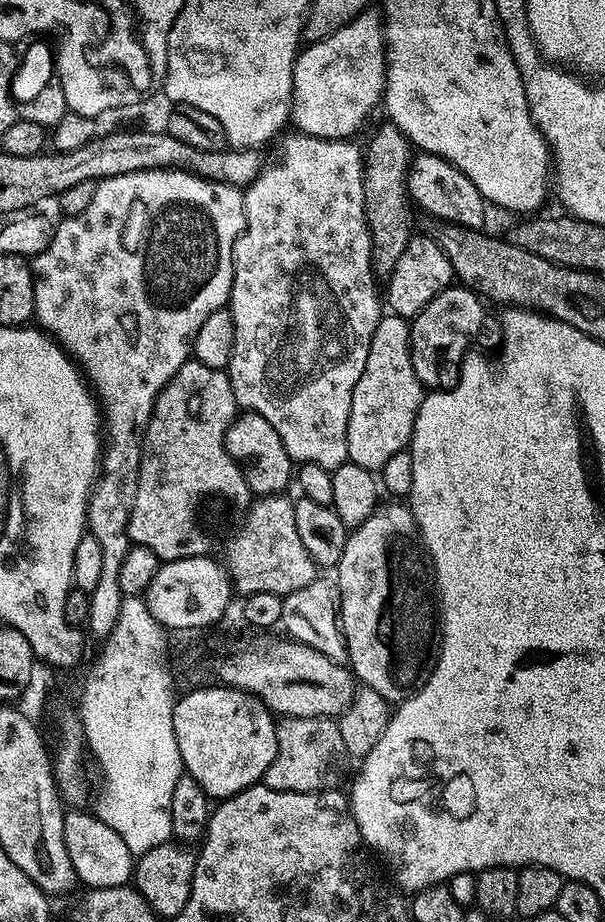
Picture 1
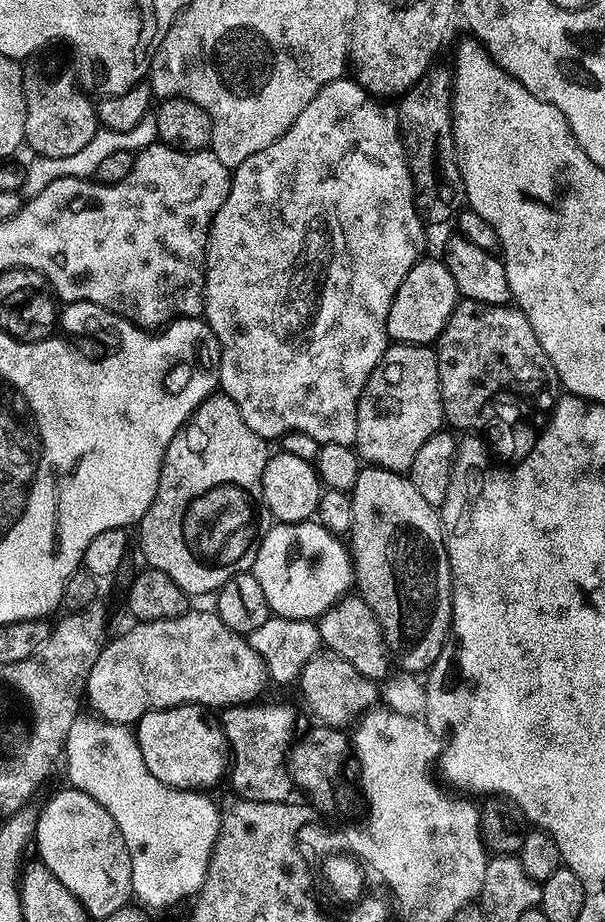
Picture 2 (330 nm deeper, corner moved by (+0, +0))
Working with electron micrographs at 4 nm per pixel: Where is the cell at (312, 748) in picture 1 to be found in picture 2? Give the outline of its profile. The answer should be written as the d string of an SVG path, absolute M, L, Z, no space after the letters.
M253 702L226 707L219 713L220 727L230 749L230 780L235 795L254 802L287 801L294 785L288 770L288 753L294 743L296 712L284 704Z

